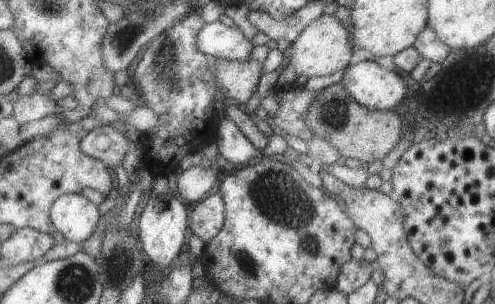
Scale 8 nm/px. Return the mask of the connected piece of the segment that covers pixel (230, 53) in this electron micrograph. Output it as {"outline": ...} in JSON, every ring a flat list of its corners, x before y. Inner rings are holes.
{"outline":[[221,20,206,23,198,33,197,45,212,58,248,62,253,44,239,26,228,26]]}

